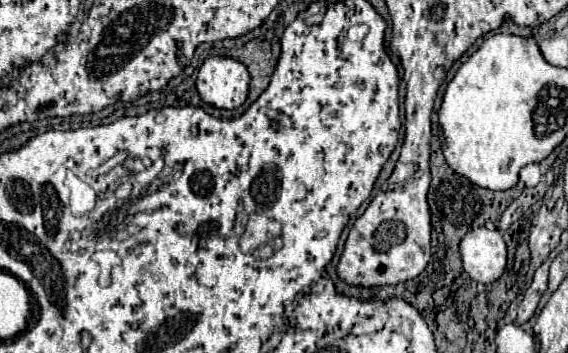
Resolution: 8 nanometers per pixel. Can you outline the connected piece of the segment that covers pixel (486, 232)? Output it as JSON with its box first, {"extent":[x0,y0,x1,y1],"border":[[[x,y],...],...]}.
{"extent":[460,227,508,283],"border":[[[478,227],[464,235],[460,243],[460,255],[464,263],[464,271],[478,283],[492,283],[496,281],[508,261],[506,243],[502,235],[494,229]]]}

